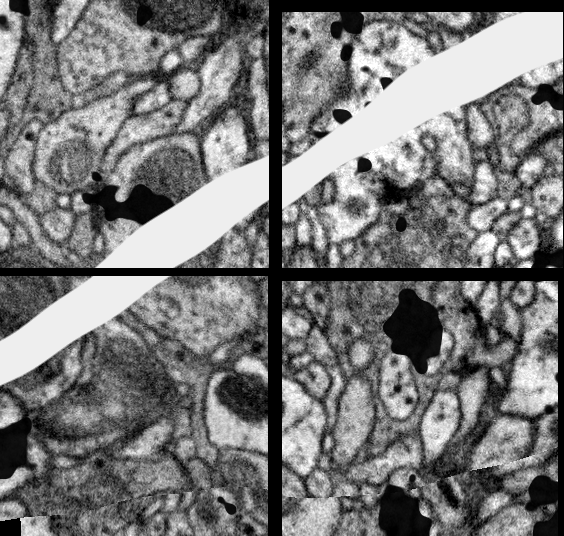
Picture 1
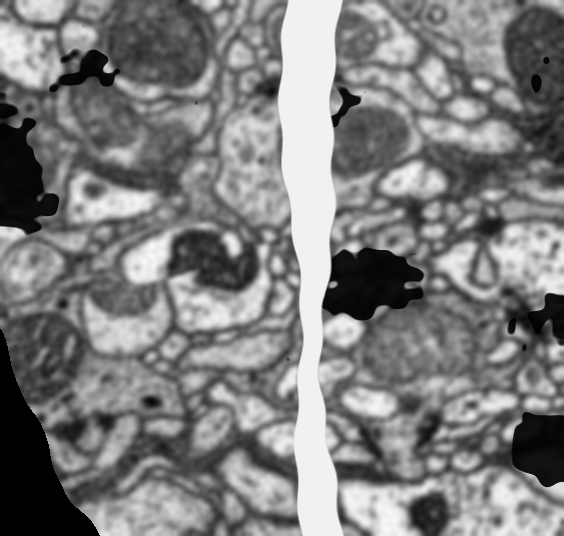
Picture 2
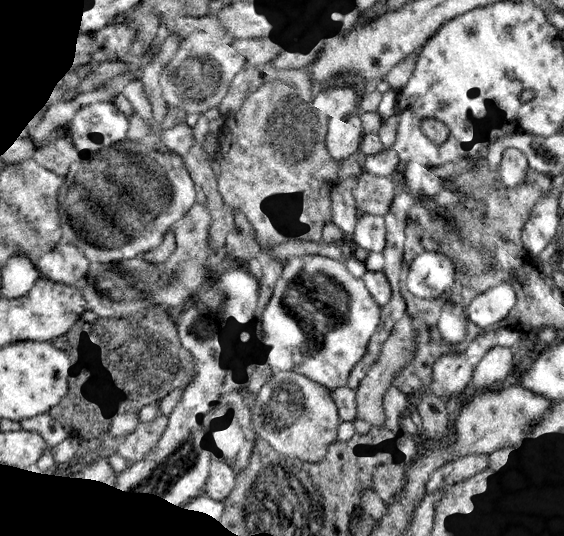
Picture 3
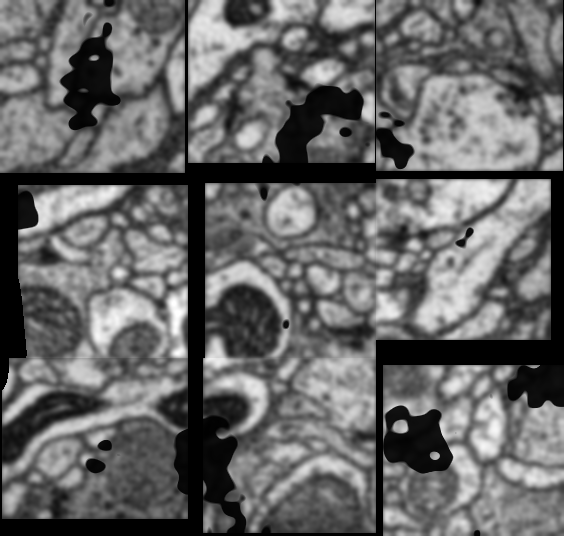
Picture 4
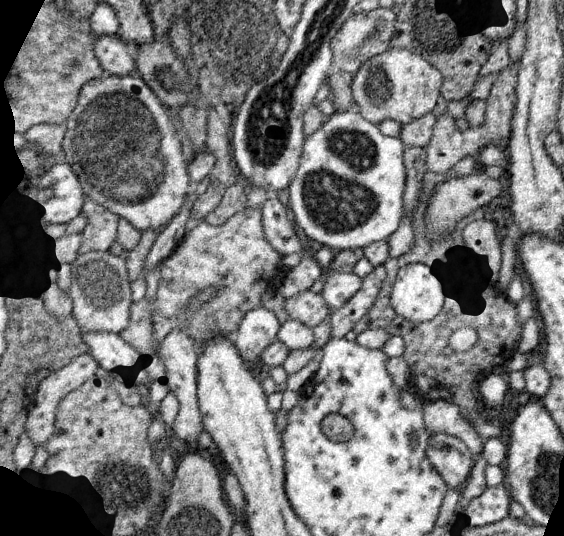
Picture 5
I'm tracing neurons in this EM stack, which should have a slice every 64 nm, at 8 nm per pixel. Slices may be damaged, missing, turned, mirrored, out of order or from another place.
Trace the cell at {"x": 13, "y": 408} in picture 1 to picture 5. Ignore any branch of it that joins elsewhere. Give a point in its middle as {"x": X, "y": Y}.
{"x": 111, "y": 51}

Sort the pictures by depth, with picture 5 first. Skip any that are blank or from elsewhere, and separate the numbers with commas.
5, 4, 3, 2, 1

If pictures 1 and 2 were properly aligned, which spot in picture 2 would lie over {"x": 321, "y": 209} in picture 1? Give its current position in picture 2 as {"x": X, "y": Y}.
{"x": 468, "y": 241}

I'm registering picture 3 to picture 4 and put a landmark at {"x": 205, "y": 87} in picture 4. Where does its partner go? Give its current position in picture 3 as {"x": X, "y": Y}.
{"x": 525, "y": 359}

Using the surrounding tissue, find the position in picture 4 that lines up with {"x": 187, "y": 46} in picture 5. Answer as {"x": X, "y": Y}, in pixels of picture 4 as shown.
{"x": 175, "y": 511}

